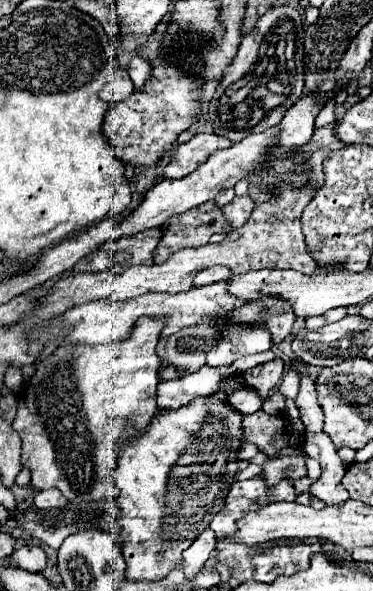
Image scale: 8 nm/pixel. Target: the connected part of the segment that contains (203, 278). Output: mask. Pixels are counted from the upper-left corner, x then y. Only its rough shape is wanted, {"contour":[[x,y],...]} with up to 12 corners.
{"contour":[[212,266],[196,274],[192,286],[206,286],[230,278],[224,266]]}

